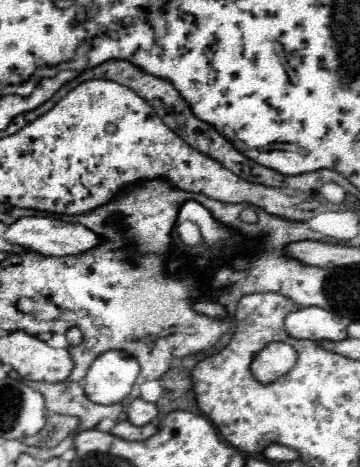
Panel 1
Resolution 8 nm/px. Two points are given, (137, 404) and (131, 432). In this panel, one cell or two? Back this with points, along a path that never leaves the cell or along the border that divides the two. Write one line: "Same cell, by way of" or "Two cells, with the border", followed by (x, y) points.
Two cells, with the border (130, 421), (130, 423), (133, 423), (138, 427), (142, 427), (142, 425), (147, 425), (151, 422), (156, 422)

